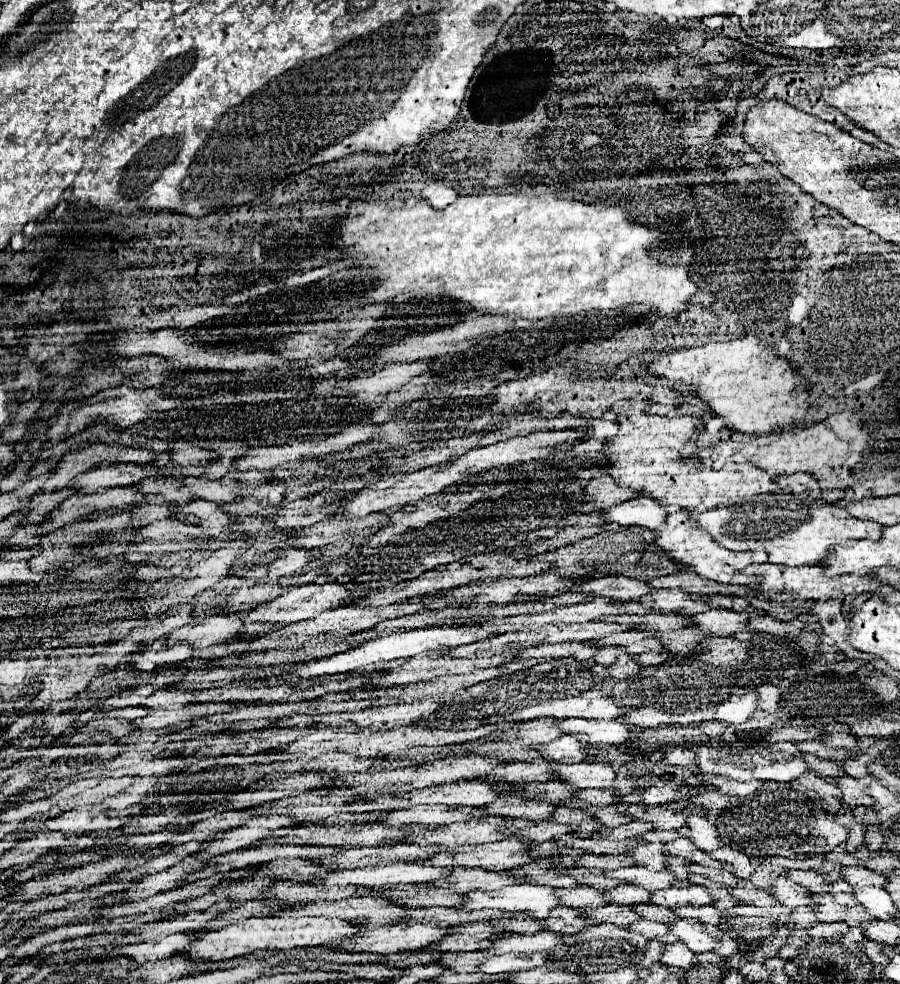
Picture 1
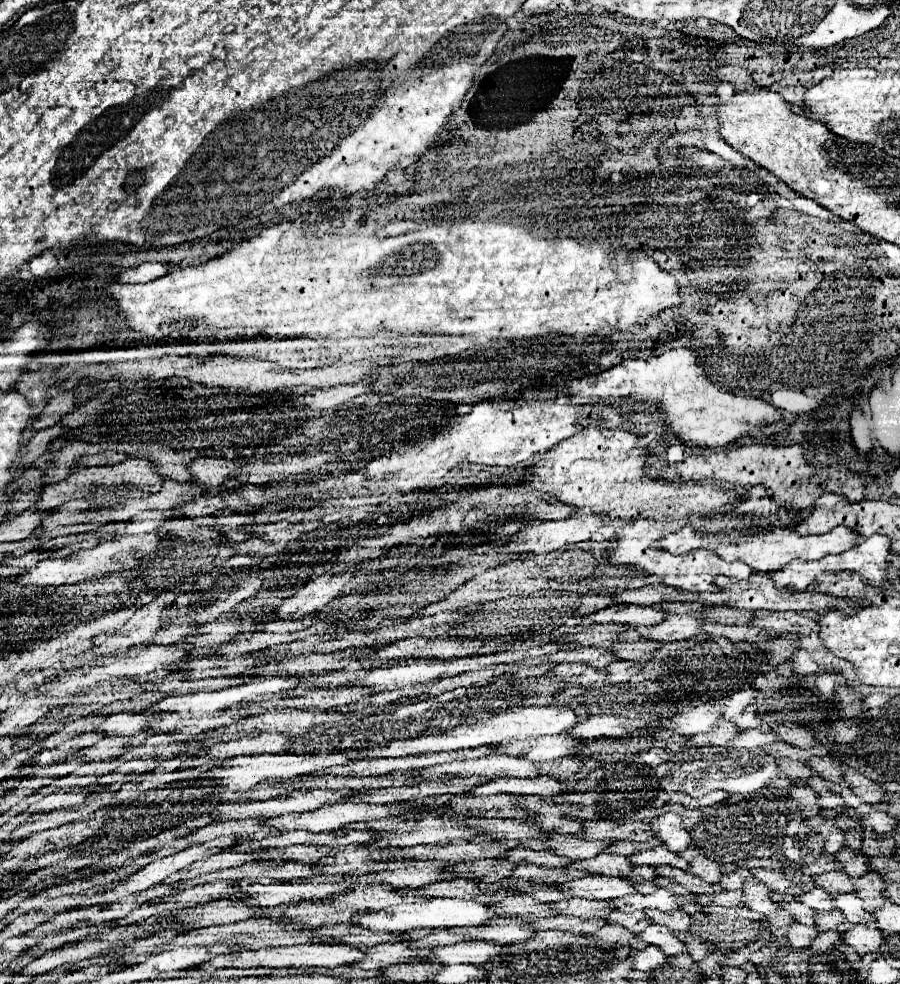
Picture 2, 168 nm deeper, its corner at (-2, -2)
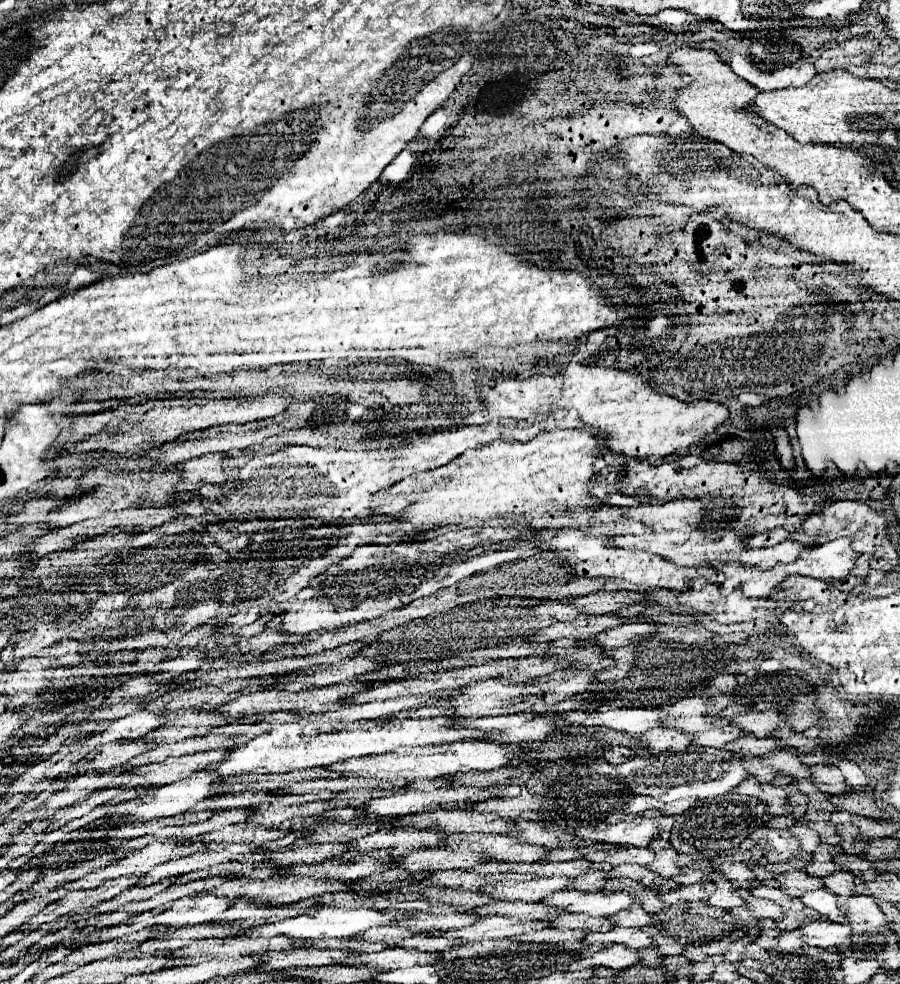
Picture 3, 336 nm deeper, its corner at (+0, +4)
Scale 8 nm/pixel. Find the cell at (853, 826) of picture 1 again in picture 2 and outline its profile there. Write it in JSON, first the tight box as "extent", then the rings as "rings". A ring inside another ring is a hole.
{"extent":[816,823,844,853],"rings":[[[822,823],[820,827],[816,827],[816,833],[820,833],[824,837],[824,851],[826,853],[838,853],[844,847],[844,833],[836,827],[828,827],[828,823]]]}

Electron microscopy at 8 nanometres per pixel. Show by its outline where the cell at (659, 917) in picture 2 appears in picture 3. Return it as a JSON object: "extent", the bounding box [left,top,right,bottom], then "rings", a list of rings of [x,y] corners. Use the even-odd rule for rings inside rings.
{"extent":[614,905,656,927],"rings":[[[632,905],[630,909],[616,913],[614,921],[618,927],[646,927],[656,923],[656,915],[644,911],[640,905]]]}

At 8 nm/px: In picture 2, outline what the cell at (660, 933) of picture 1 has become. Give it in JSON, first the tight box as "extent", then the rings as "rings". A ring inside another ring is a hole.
{"extent":[596,925,646,949],"rings":[[[604,925],[596,937],[600,937],[604,943],[614,943],[614,945],[628,945],[630,949],[646,949],[646,943],[640,941],[634,933],[630,933],[628,929],[620,927],[620,925]]]}

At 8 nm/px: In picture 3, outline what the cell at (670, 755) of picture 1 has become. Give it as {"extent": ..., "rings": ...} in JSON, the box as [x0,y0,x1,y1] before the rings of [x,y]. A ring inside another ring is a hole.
{"extent":[602,746,635,765],"rings":[[[614,746],[606,748],[602,757],[609,763],[618,765],[634,759],[635,755],[633,755],[633,750],[628,747]]]}

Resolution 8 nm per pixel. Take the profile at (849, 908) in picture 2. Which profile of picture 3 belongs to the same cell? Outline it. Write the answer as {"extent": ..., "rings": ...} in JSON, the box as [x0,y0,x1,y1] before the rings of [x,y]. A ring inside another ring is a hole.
{"extent":[800,889,846,923],"rings":[[[818,889],[818,891],[808,891],[802,893],[800,899],[806,903],[806,907],[818,911],[820,915],[828,917],[828,921],[834,923],[846,923],[846,911],[838,905],[838,895],[830,893],[826,889]]]}

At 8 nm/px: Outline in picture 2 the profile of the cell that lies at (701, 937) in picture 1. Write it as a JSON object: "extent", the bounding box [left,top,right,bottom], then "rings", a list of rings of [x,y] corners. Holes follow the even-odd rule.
{"extent":[638,925,684,957],"rings":[[[650,925],[646,927],[642,933],[638,933],[638,939],[642,939],[648,945],[658,947],[662,953],[666,953],[666,957],[684,953],[684,943],[678,943],[676,935],[672,931],[668,931],[668,927],[662,925]]]}

